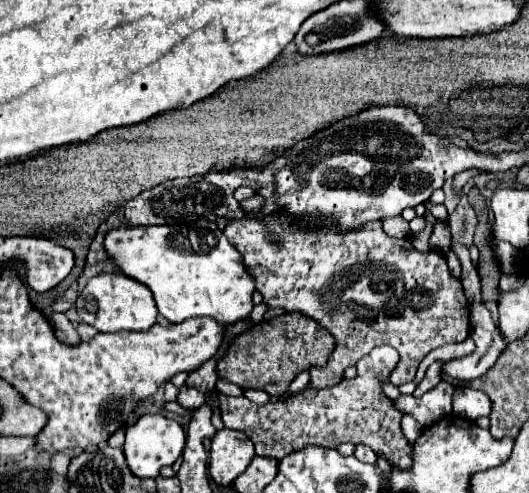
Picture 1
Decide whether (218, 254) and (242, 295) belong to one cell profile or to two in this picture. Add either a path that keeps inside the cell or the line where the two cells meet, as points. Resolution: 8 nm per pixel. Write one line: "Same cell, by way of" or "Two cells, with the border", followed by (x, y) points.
Same cell, by way of (229, 274)

